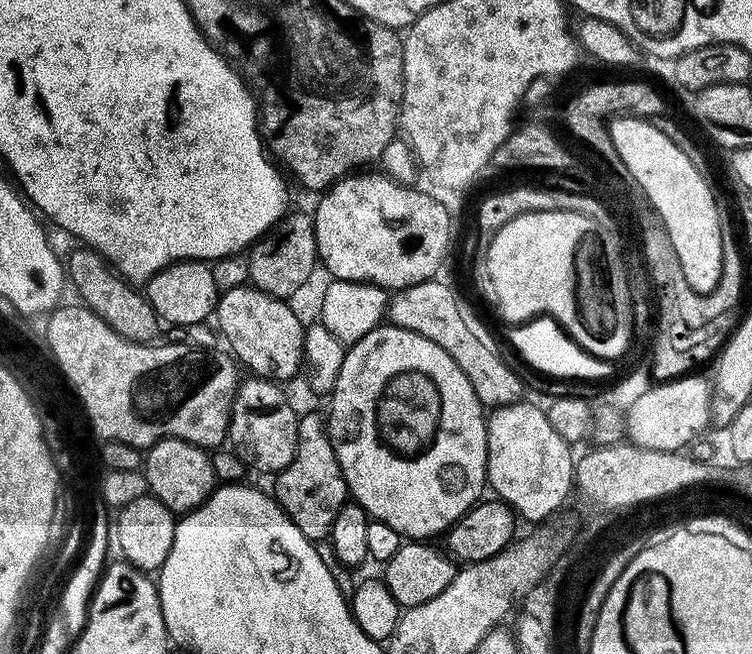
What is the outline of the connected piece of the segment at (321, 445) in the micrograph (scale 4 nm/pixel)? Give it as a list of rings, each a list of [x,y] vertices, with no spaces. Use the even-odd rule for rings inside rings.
[[[316,416],[299,417],[296,425],[296,453],[283,470],[275,473],[276,492],[274,499],[281,510],[302,530],[307,540],[313,542],[327,541],[332,534],[334,518],[338,510],[349,499],[348,484],[340,469],[338,458],[334,454],[332,439],[323,419]]]

